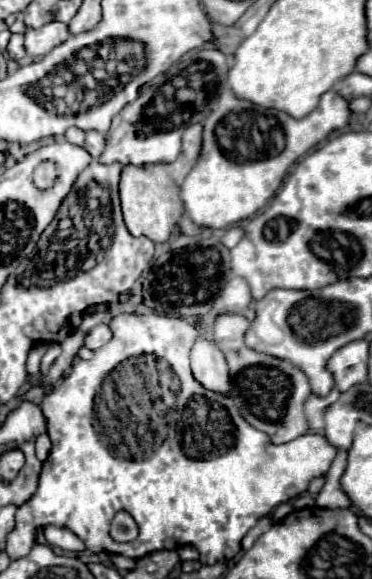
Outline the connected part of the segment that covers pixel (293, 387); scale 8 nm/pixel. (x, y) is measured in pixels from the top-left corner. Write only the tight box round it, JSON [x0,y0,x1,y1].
[214,313,312,443]

